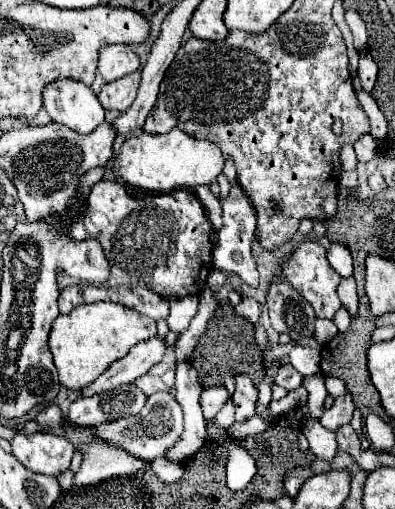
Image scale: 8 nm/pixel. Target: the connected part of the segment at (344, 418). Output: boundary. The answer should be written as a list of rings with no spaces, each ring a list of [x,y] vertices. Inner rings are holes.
[[[351,395],[336,397],[333,405],[325,411],[319,422],[331,431],[338,431],[338,427],[350,423],[354,409]]]

